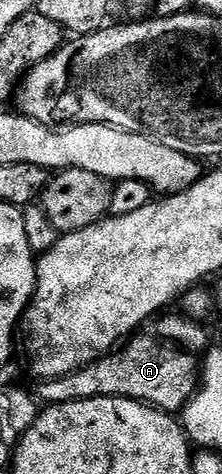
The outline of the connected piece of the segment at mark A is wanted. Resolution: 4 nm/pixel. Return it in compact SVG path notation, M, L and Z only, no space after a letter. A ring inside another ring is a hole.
M144 333L129 337L115 352L104 354L80 370L41 381L39 401L57 406L91 398L132 398L157 410L183 411L198 389L197 359L179 346Z

